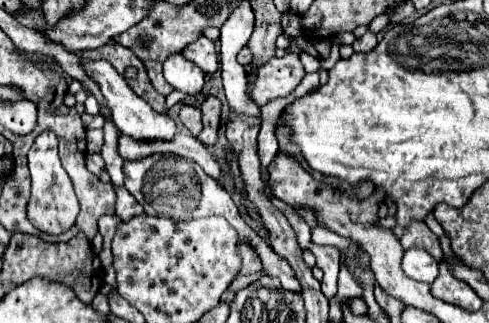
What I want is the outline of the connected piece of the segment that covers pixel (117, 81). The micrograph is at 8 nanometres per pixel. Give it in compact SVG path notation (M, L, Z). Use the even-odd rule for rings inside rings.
M87 61L83 63L85 73L95 79L101 87L103 97L107 99L111 111L113 111L113 121L117 125L117 129L121 129L123 135L133 137L135 141L173 141L175 137L175 121L169 115L163 113L155 113L149 103L145 99L141 99L139 95L133 93L133 89L127 85L127 81L113 69L111 63L107 61Z

